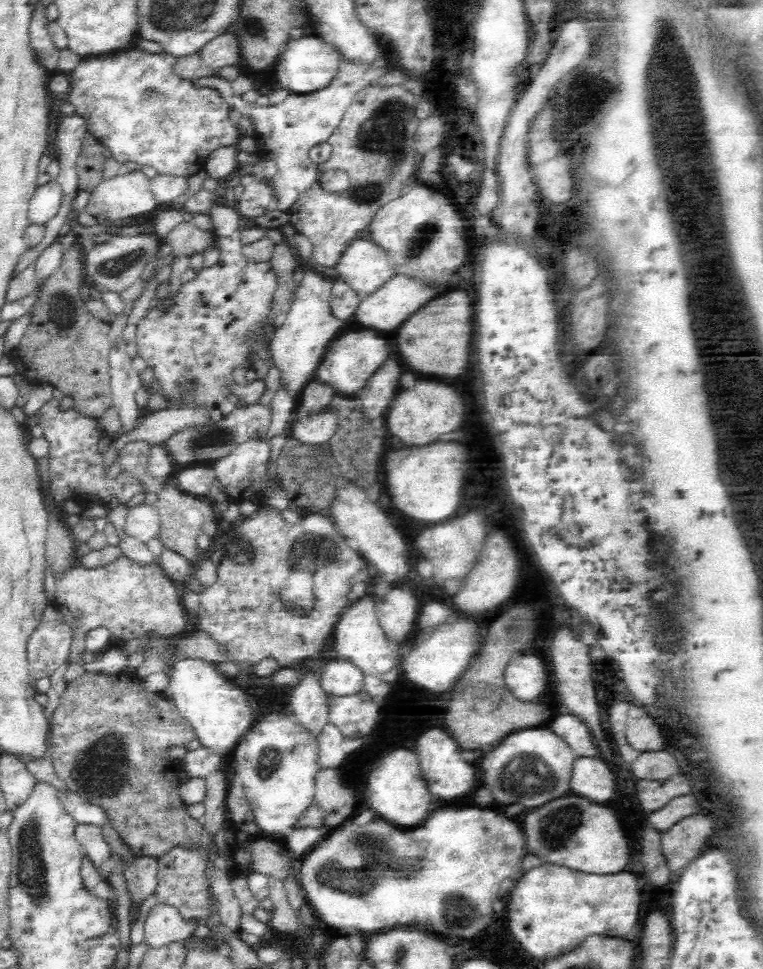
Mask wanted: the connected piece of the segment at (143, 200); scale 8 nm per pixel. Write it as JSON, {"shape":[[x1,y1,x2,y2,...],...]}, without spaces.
{"shape":[[141,169,133,172,122,170,114,178,98,184,91,193,85,212,96,216,100,211,106,210,112,220,152,212,158,202,150,186,150,179]]}

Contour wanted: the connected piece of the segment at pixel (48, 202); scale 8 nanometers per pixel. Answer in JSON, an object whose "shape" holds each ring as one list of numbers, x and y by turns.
{"shape":[[52,179,44,186,38,186,29,202,27,217,30,224,45,225,52,220,62,201,62,191,58,187,56,180]]}

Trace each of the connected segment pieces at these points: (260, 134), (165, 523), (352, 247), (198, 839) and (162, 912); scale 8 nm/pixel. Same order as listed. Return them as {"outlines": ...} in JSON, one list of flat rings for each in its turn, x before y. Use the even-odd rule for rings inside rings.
{"outlines":[[[342,57,339,74,329,86,326,86,326,89,308,94,292,93,286,97,286,100,274,106,248,104,240,96,234,94,230,82,220,76,200,78,195,81,195,86,214,88,226,99,231,109,255,121,258,153,276,163,276,174,268,181,272,193,276,196,277,209,286,213,294,202,298,201,298,196,309,190,310,186,316,182,317,164,308,156,310,148,327,141,340,125,344,112,350,106,354,95,386,73,386,66,383,63,377,63,372,69,364,69,362,65,354,65]],[[174,479,172,482,168,481,164,488,160,488,156,492,156,502,151,504,151,507,160,517,160,532,158,532,157,538,162,542,163,547,178,552,193,567,202,554,196,545,196,540,201,534,202,524,206,520,214,520,211,503,206,504,206,502,184,493]],[[357,238,342,251,333,266,342,279,361,298,378,290,395,274,383,250,368,238]],[[86,672,84,675,66,682,57,708,52,712,50,728,50,754,55,774,66,783,68,789,79,794,90,804,97,804,104,811,106,819,119,834,123,843,138,856,151,856,159,859,170,850,181,846,183,849,198,849,205,843,205,826,201,820,190,816,188,805,179,795,180,780,177,773,181,770,180,761,170,757,168,748,185,747,195,738,192,725,174,708,174,701,164,698,163,693,157,693,158,698,150,698,150,690,141,678,133,676,132,672,122,672,106,676,104,674],[156,706,162,706,162,716,156,712],[152,720,162,720,156,726],[126,736,146,738,146,762,126,762,124,746]],[[166,903,154,905,147,913,144,928,144,940,150,947,168,945,193,936,197,925,194,919,184,919,176,907]]]}

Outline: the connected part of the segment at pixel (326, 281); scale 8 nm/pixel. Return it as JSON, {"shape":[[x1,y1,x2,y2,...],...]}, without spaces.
{"shape":[[307,270,298,282,284,323,273,327,267,343,273,366,279,372,279,386,294,400,298,399,306,384,314,380,328,345,340,335,338,330,342,328,342,322,336,320,329,309,332,282,328,277]]}

